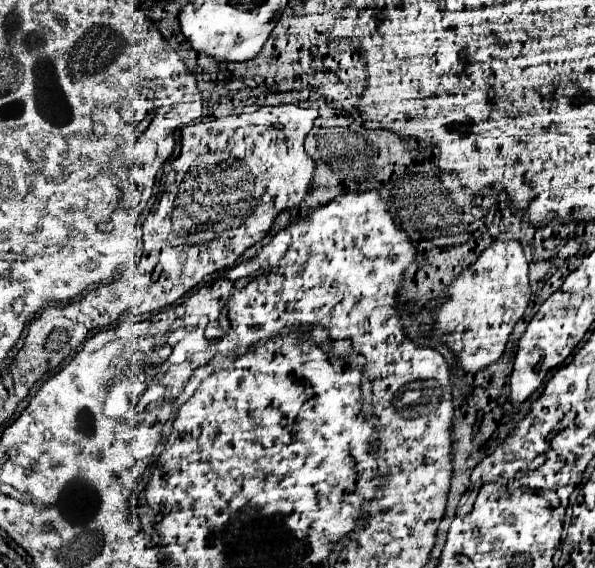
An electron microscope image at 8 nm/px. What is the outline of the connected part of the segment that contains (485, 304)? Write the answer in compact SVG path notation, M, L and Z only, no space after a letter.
M494 240L478 262L462 272L448 288L446 302L434 310L434 328L452 328L450 334L440 336L442 344L446 344L460 358L466 372L476 374L504 354L508 336L514 324L522 318L530 302L530 294L528 262L520 242Z

